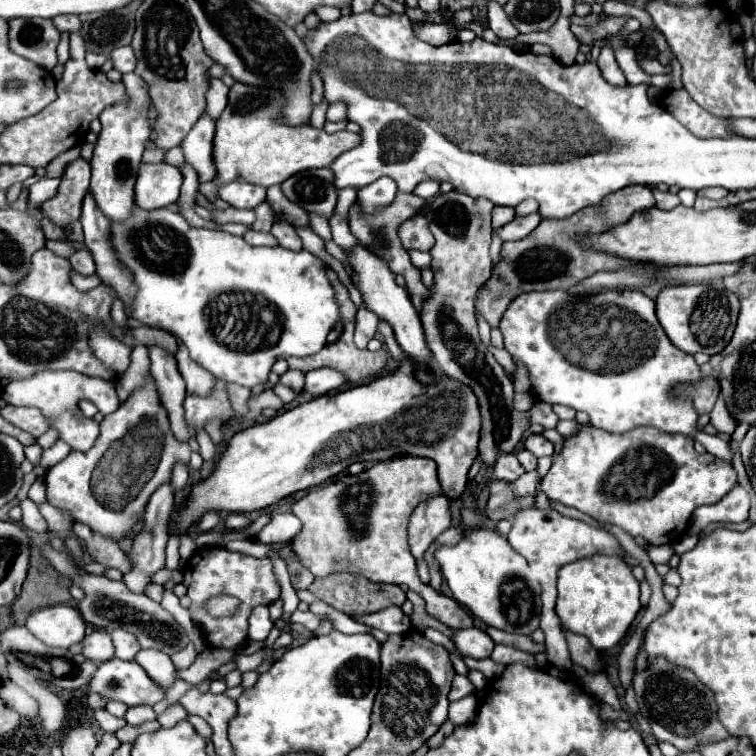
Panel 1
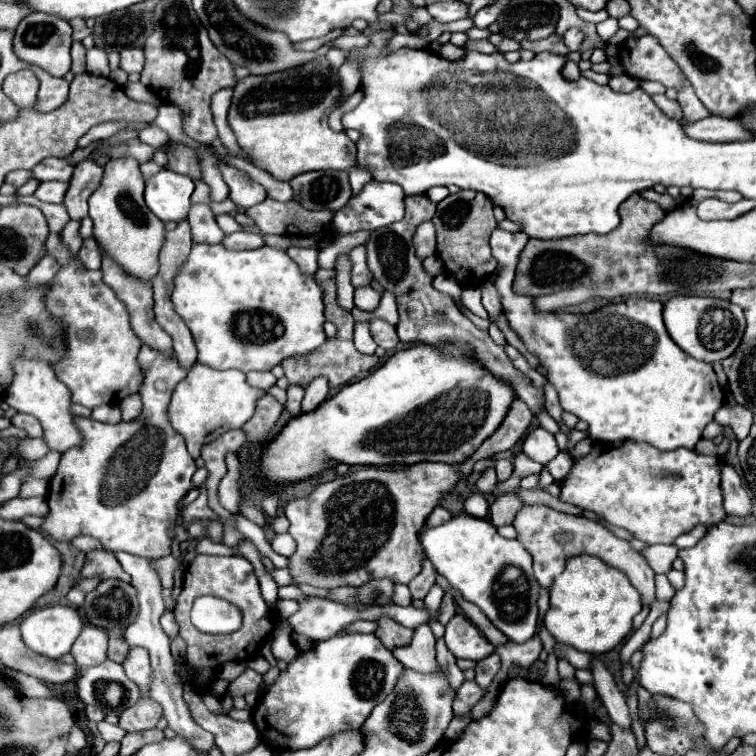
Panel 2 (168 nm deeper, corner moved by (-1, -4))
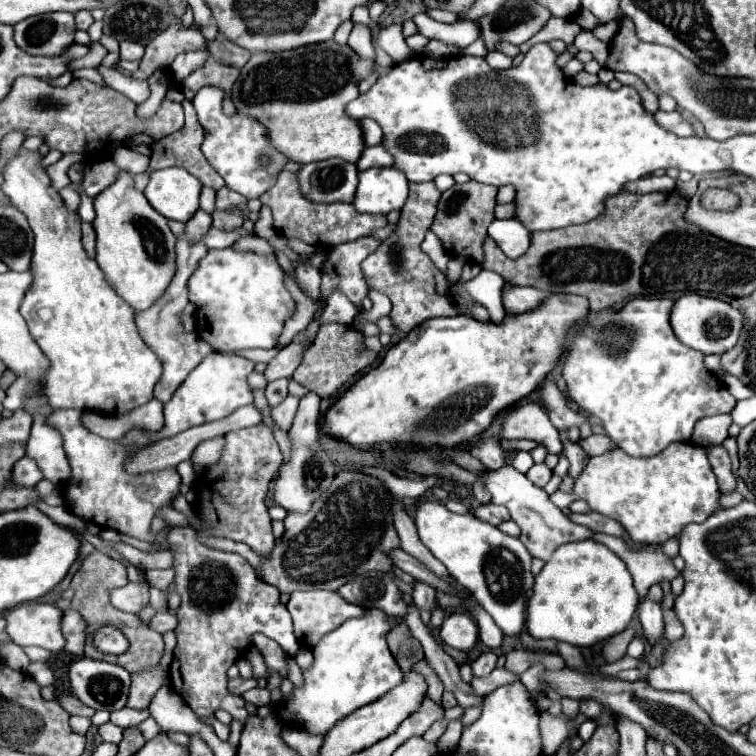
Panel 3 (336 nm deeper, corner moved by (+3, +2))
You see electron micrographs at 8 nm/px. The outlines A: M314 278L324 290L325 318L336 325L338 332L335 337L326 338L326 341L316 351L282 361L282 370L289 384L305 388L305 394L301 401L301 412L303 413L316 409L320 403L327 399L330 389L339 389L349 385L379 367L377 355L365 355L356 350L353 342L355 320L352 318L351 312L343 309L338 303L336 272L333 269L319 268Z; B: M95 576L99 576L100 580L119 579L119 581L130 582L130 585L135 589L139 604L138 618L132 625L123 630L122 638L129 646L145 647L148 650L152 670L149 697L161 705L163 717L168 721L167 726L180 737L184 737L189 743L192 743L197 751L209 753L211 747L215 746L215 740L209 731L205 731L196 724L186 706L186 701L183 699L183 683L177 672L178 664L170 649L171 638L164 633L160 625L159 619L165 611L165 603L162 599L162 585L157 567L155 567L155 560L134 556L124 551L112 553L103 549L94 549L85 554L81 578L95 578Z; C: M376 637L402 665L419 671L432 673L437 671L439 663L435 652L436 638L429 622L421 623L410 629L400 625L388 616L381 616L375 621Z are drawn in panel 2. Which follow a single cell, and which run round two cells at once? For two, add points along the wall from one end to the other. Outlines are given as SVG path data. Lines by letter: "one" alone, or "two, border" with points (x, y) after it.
A: two, border (305, 388), (319, 375), (327, 379), (331, 388)
B: two, border (115, 553), (115, 557), (128, 576), (129, 581)
C: two, border (413, 630), (408, 644), (394, 646), (390, 649)

